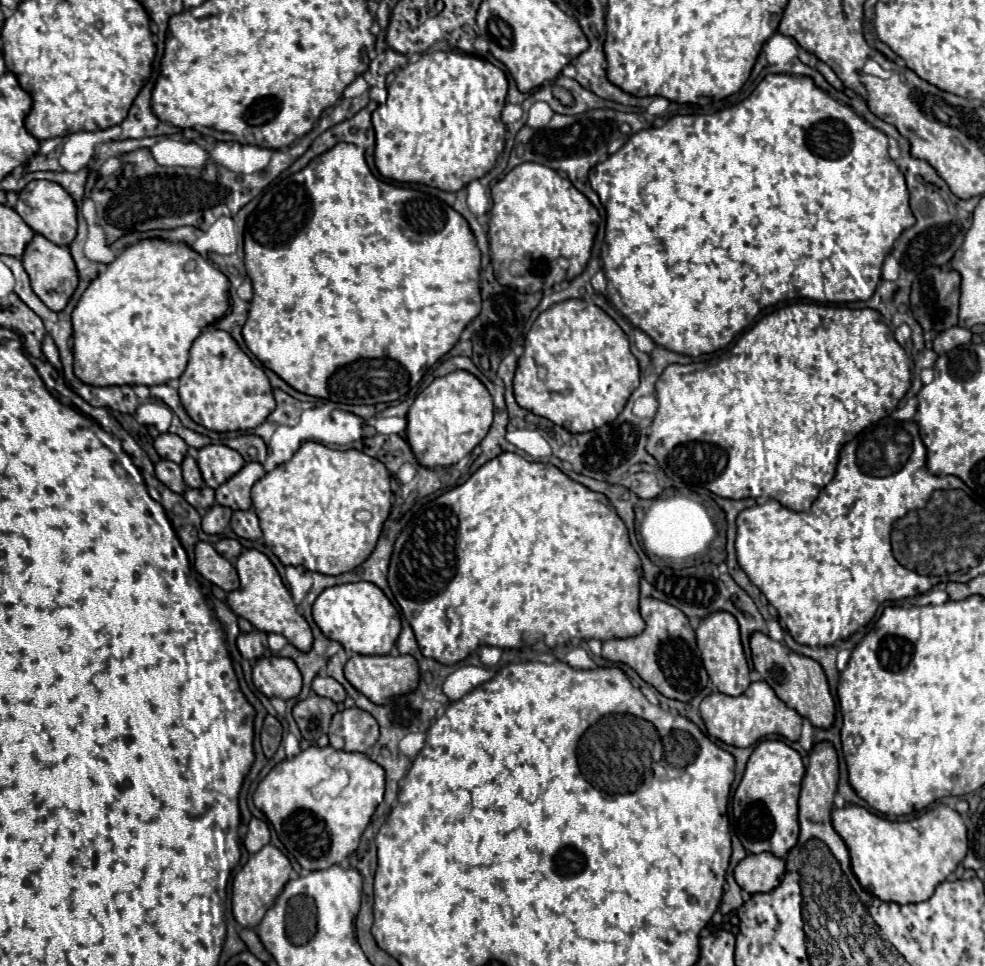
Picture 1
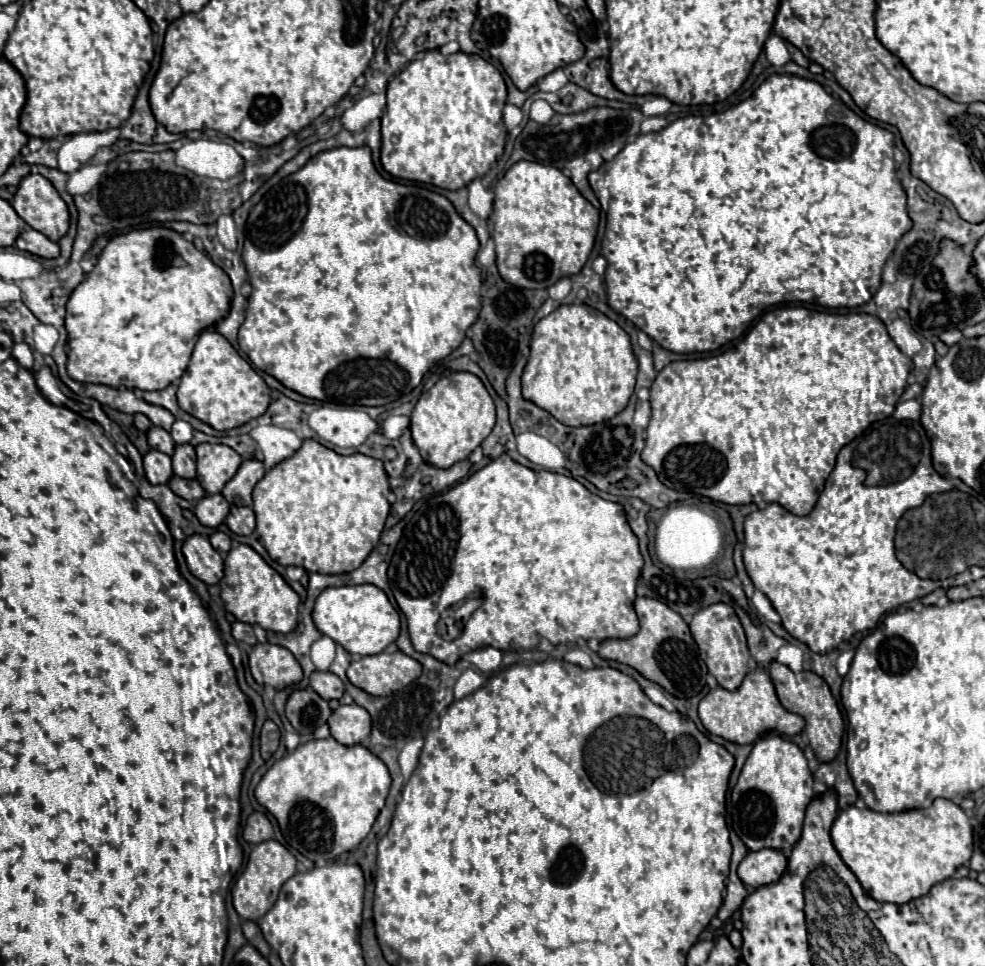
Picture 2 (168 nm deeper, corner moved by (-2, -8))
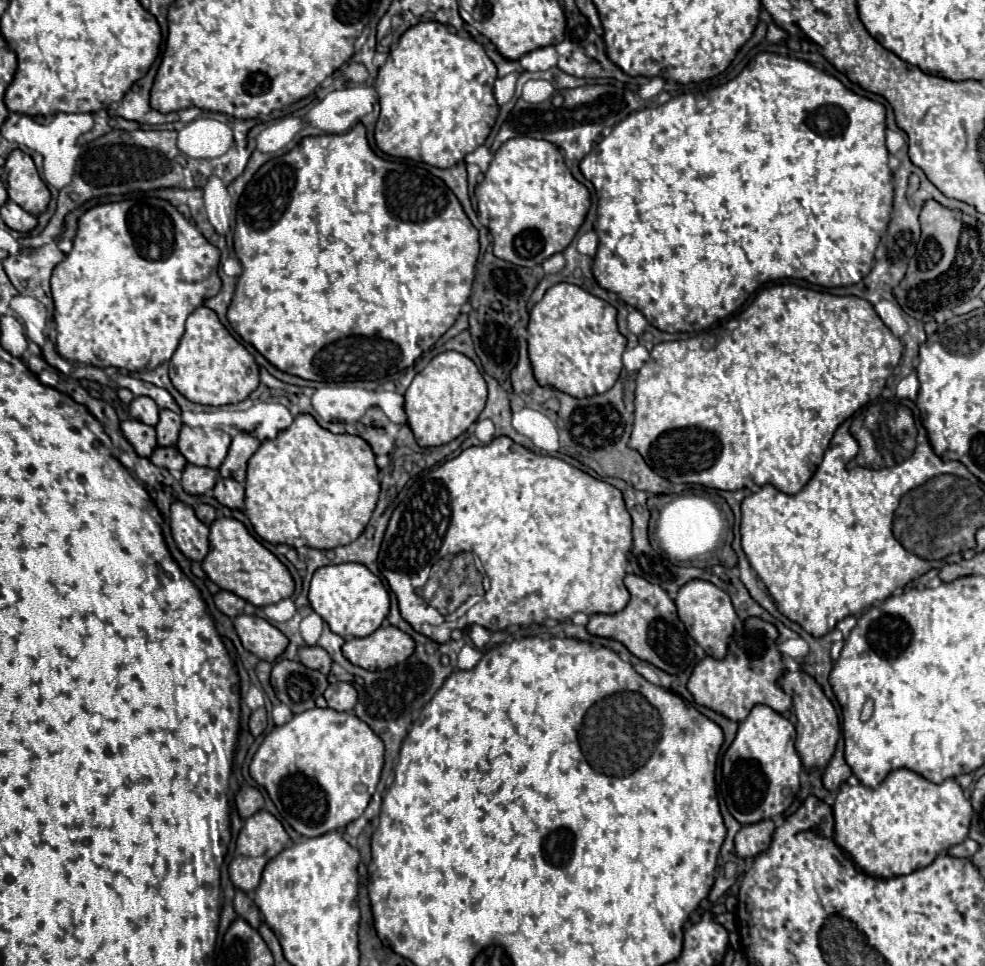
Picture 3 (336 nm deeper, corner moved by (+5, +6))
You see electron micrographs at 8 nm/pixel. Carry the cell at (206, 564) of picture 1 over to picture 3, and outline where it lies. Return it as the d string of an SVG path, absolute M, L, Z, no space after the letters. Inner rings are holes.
M181 501L171 505L171 533L185 557L195 561L205 559L209 551L209 527L195 517L195 511L189 505Z

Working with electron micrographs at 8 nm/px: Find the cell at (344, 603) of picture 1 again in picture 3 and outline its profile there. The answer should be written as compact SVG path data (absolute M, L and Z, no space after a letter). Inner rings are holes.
M361 563L325 565L313 573L309 587L309 603L317 615L329 625L329 629L341 637L367 637L389 613L389 593L381 579L373 575Z

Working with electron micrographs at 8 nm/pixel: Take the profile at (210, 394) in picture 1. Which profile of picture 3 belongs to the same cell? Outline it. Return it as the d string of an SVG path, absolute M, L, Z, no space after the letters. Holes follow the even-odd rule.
M201 305L187 317L185 333L177 345L177 351L169 359L169 377L175 389L189 401L221 407L239 403L257 389L259 367L253 355L225 329L217 313Z

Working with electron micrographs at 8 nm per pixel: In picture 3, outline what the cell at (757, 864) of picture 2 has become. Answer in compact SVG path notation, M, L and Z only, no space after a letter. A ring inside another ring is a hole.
M763 819L751 825L743 825L739 833L735 835L735 853L739 857L759 855L767 845L771 843L771 833L775 829L775 823L771 819Z

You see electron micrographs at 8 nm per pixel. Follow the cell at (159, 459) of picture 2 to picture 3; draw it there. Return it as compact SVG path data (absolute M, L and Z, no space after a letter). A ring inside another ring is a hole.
M125 419L125 421L121 421L119 427L121 427L123 435L127 437L127 441L135 447L135 451L141 457L149 457L153 453L153 449L157 447L155 427L145 425L141 421L135 421L135 419Z

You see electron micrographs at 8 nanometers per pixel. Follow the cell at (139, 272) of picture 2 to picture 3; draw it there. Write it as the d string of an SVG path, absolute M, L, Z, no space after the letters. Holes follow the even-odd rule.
M125 199L125 201L115 201L115 203L101 203L95 205L91 209L87 209L81 217L79 217L79 225L77 225L77 235L73 239L73 249L71 253L65 255L65 259L53 269L53 277L51 277L51 293L53 293L53 301L55 301L55 329L57 329L57 339L55 339L55 347L59 351L61 357L65 357L67 361L81 361L85 365L93 365L93 367L125 367L127 371L143 371L147 369L155 369L161 363L169 361L171 355L175 353L183 333L185 333L185 319L189 317L189 313L193 313L193 309L197 309L205 299L207 299L207 281L211 275L217 275L217 267L219 267L219 249L215 245L211 245L203 233L191 223L187 221L169 201L163 199L149 199L149 201L133 201Z

